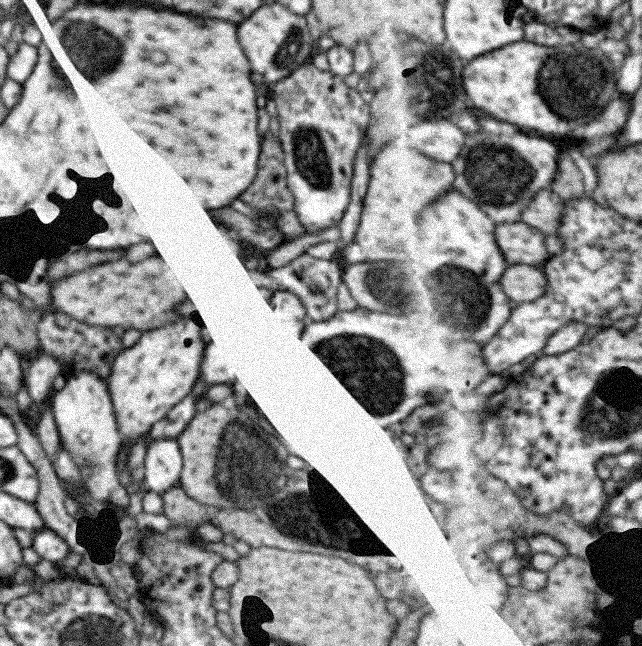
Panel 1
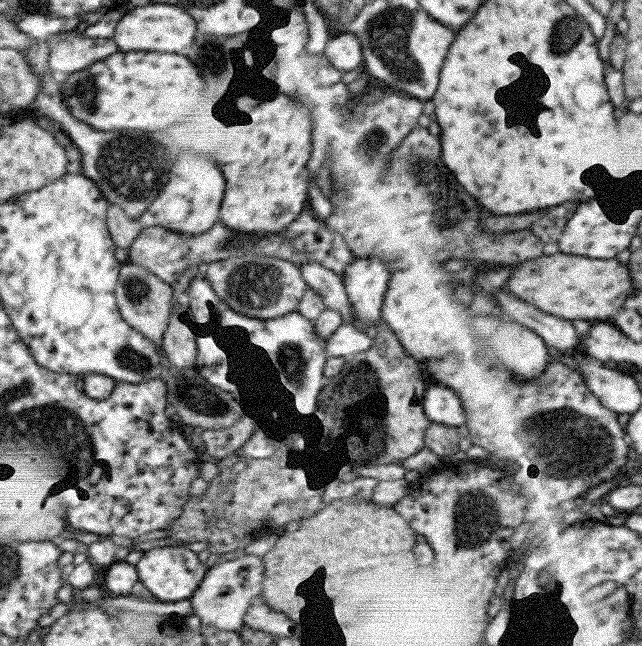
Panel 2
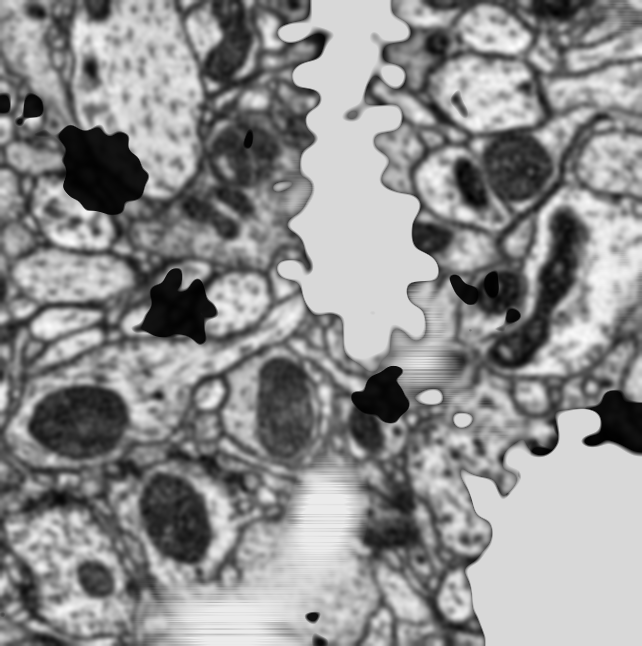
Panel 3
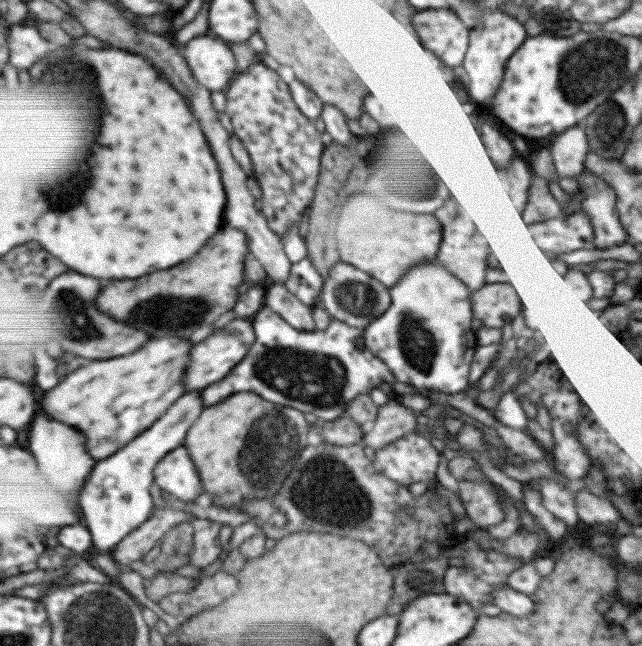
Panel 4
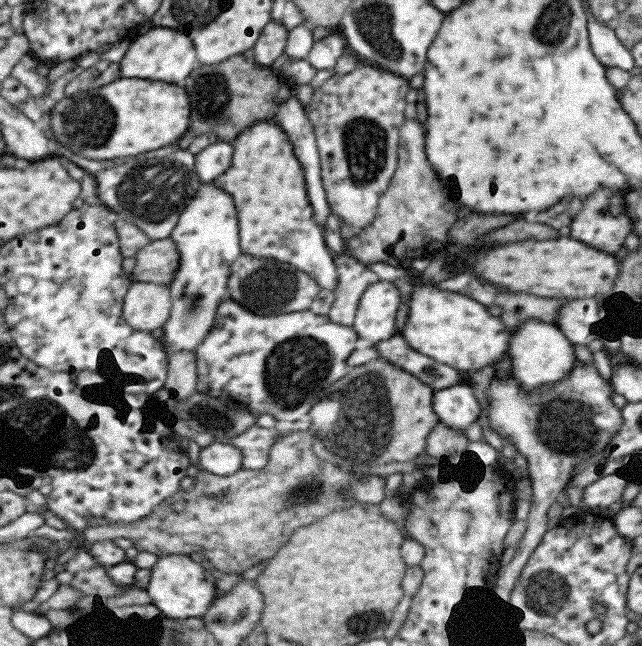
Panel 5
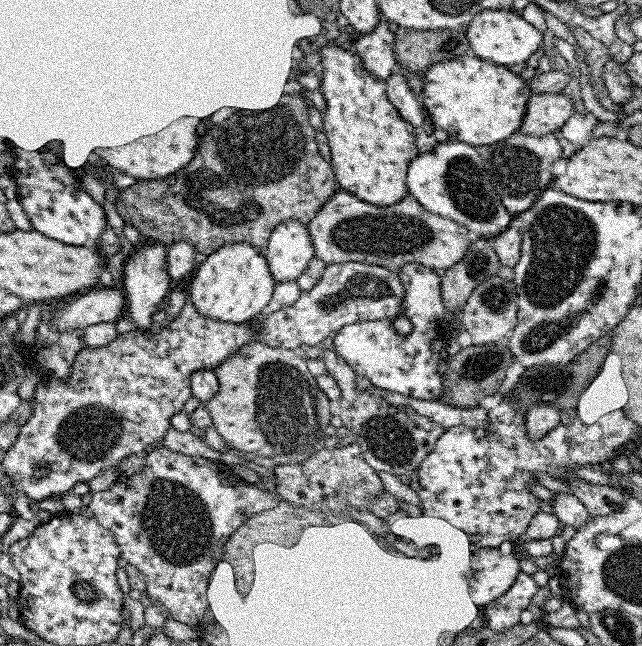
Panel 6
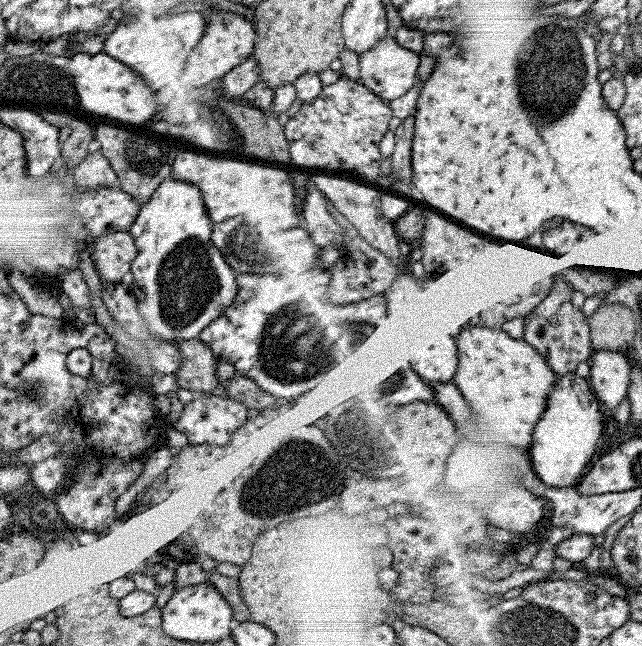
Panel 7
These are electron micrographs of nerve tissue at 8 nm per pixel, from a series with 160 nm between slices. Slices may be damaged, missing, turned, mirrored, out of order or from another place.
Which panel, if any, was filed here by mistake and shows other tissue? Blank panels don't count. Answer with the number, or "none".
none

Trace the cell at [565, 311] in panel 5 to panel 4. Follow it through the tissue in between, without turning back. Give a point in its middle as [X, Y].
[11, 403]

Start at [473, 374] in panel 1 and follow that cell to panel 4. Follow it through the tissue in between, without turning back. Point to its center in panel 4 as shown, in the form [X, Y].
[393, 421]

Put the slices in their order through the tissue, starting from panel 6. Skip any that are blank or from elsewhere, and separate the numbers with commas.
6, 3, 2, 5, 1, 7, 4

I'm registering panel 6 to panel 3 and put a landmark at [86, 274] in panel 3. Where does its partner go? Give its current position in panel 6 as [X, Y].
[74, 267]

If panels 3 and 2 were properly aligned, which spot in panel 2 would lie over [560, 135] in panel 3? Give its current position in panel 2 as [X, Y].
[81, 129]

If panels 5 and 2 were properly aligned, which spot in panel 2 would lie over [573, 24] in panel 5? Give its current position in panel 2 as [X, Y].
[582, 52]

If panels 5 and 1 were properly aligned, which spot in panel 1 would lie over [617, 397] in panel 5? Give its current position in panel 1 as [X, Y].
[29, 436]

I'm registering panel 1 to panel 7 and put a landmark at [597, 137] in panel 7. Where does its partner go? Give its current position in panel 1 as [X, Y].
[13, 148]

